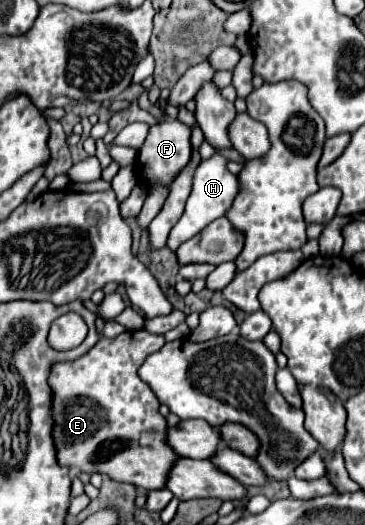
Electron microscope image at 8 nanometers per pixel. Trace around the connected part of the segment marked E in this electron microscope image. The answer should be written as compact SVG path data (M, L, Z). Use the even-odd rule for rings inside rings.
M145 329L123 331L113 339L101 335L87 355L51 367L51 435L61 467L77 467L89 475L101 473L147 491L163 489L167 467L177 455L165 443L167 423L159 413L159 401L137 375L143 361L163 345L163 335Z

